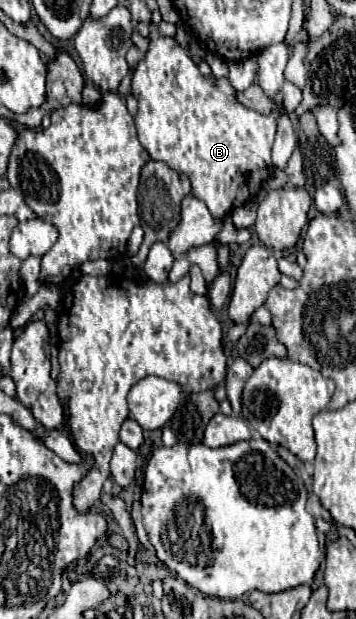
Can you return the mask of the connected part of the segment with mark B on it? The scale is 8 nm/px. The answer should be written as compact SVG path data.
M150 23L148 39L148 51L132 75L132 95L138 99L138 113L134 117L138 139L152 159L164 161L174 171L186 173L192 183L192 195L204 201L212 217L220 221L236 207L252 201L262 189L262 183L274 175L270 149L274 143L278 117L284 107L276 107L272 113L262 115L242 105L226 77L204 77L198 71L198 65L190 59L188 51L180 47L176 39L164 37L156 23Z

